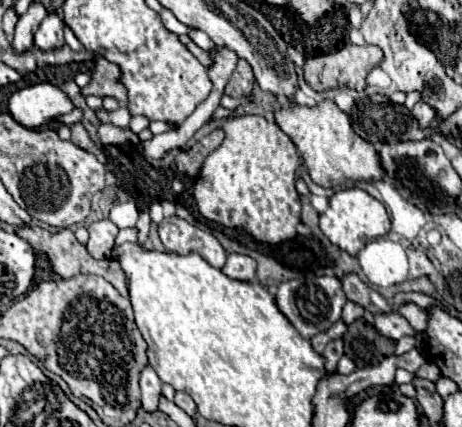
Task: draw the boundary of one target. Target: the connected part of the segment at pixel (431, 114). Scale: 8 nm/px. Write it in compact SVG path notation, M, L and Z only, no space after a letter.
M418 102L412 108L412 116L418 120L420 126L428 126L436 118L436 110L430 104L426 104L426 102Z

